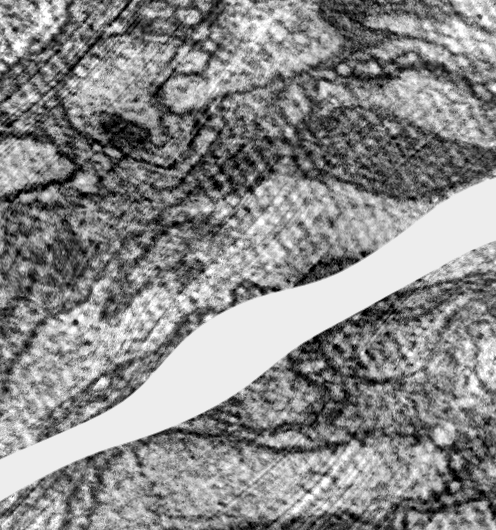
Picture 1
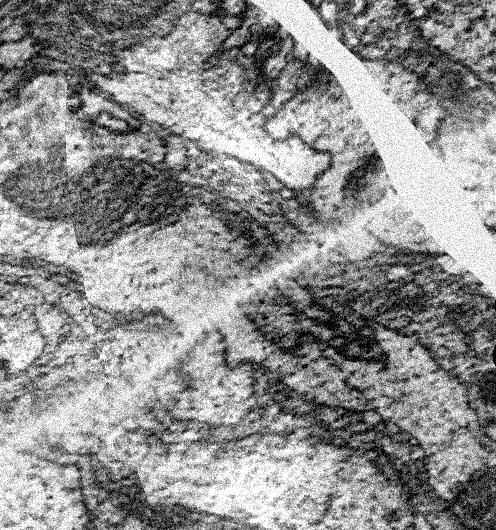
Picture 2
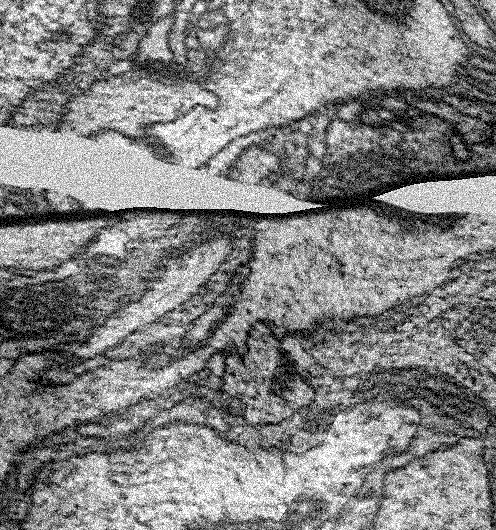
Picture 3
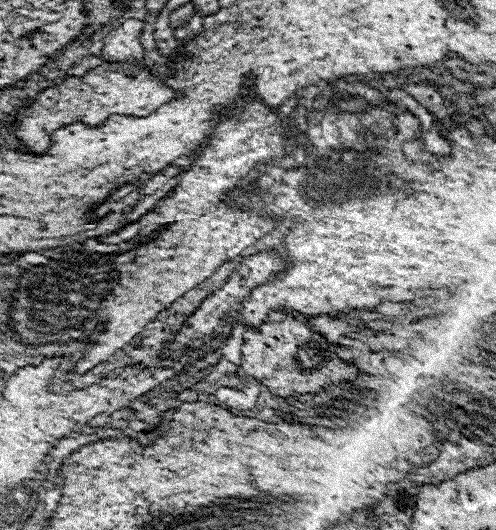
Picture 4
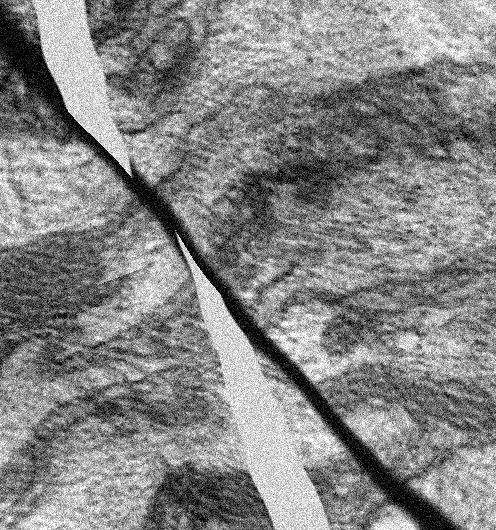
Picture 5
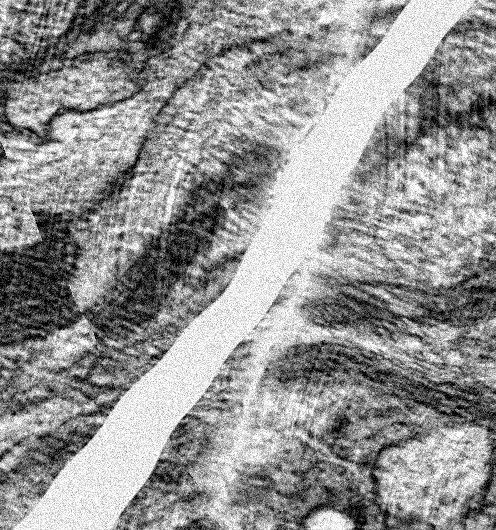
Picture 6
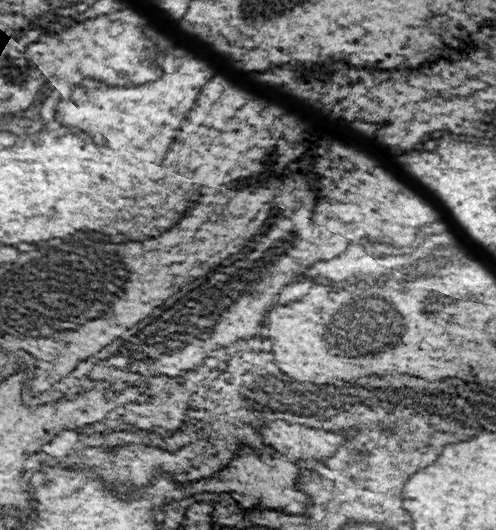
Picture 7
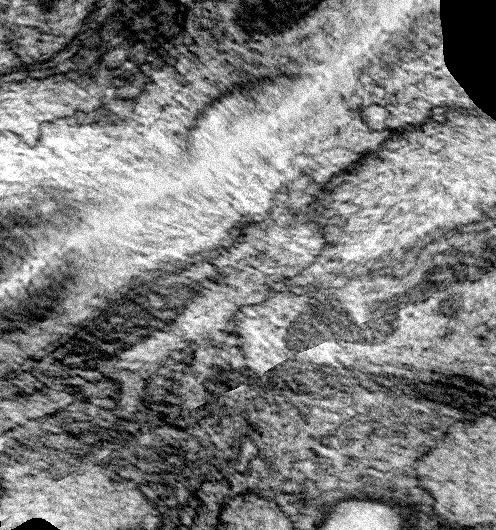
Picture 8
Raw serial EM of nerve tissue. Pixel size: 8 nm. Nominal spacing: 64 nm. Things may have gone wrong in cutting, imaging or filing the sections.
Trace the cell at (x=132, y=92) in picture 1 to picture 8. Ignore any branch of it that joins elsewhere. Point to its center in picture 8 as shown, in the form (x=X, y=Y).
(x=24, y=105)

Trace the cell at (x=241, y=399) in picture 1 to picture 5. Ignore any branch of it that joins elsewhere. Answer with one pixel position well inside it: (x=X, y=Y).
(x=312, y=342)

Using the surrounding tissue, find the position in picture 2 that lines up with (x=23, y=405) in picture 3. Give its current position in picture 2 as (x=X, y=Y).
(x=424, y=399)

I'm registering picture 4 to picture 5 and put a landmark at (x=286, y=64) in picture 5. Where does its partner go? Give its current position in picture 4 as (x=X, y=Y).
(x=282, y=41)

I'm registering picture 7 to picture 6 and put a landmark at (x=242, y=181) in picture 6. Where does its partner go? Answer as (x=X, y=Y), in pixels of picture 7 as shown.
(x=279, y=174)

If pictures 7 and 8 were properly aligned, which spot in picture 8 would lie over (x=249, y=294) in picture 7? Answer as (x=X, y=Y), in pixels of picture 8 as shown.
(x=217, y=294)

